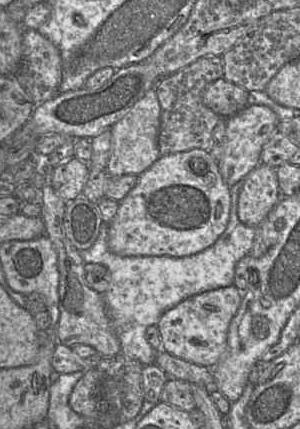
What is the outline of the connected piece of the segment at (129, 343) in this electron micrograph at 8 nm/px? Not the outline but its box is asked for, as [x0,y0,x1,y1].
[79,179,256,366]

